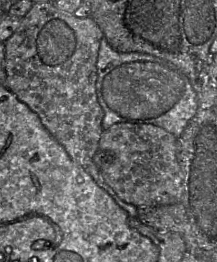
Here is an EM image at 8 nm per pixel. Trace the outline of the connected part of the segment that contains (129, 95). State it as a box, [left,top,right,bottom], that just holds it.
[96,37,198,138]

